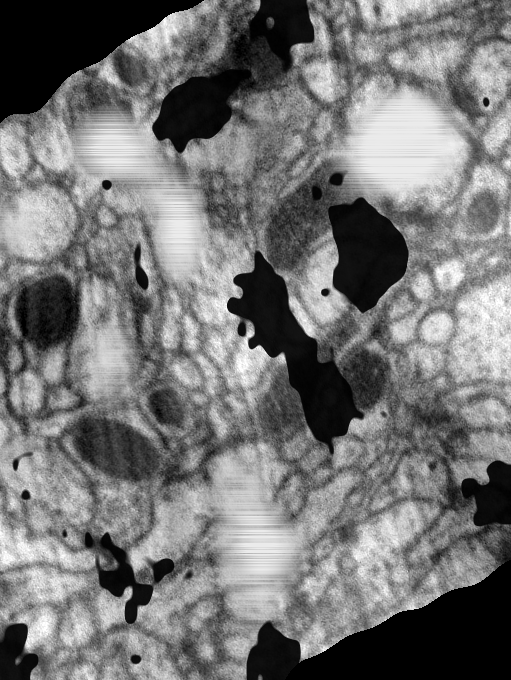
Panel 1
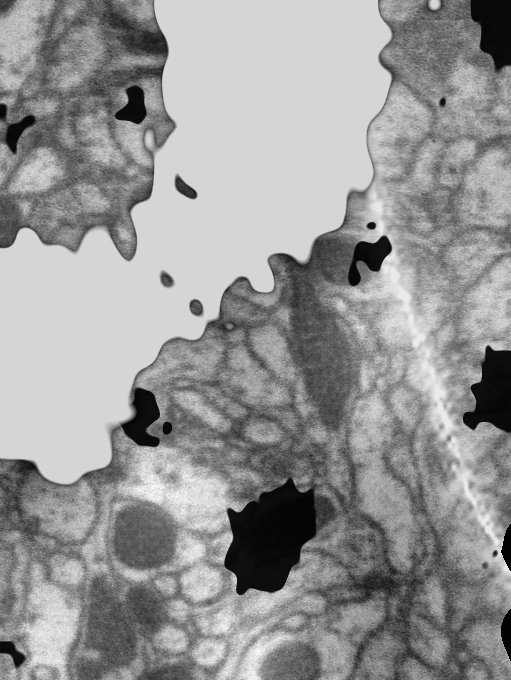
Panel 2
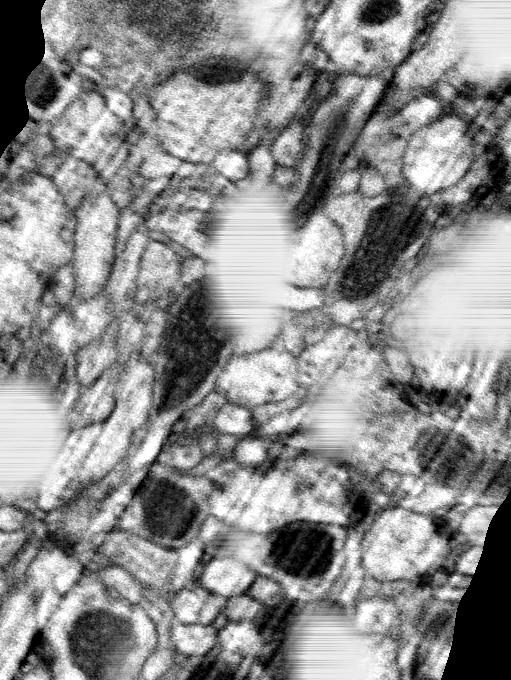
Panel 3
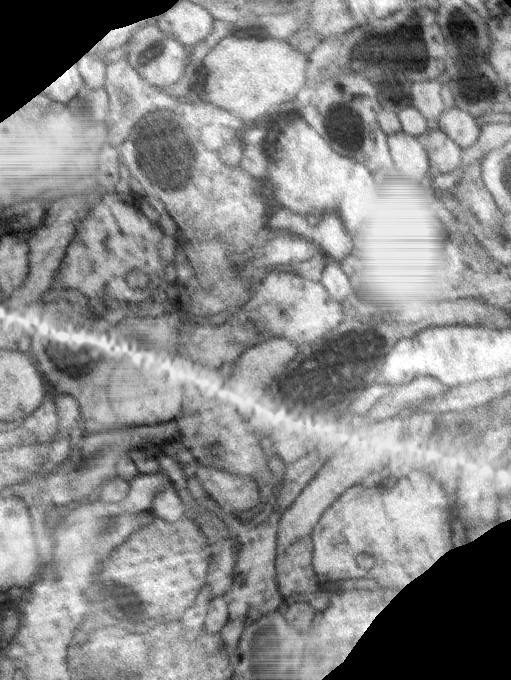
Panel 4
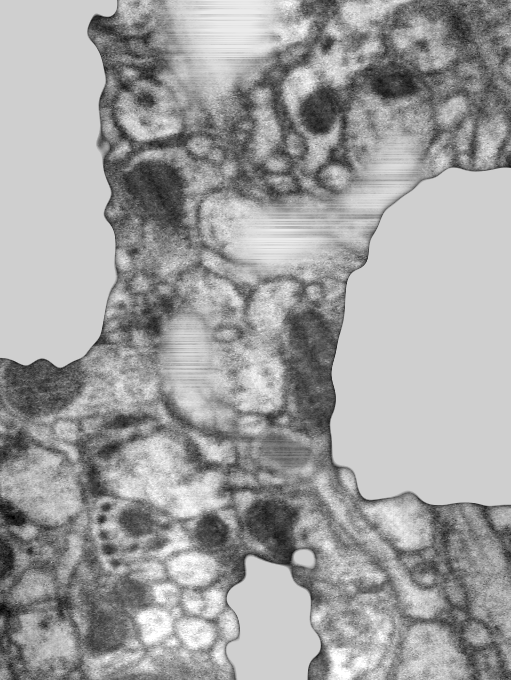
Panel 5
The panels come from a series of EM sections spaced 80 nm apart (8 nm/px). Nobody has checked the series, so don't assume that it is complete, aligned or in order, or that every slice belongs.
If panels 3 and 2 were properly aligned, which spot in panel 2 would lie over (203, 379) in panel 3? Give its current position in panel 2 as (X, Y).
(310, 408)

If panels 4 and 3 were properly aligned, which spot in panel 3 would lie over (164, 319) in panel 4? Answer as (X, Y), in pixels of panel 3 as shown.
(358, 316)

